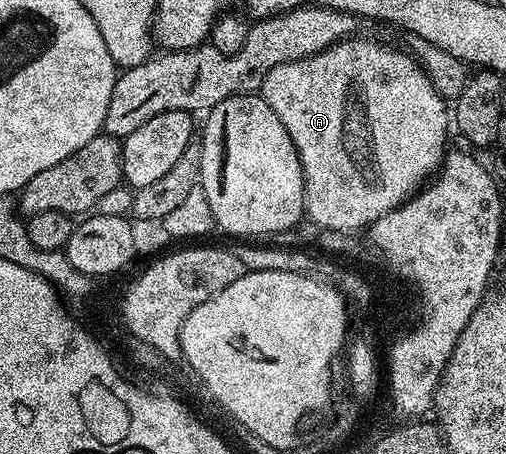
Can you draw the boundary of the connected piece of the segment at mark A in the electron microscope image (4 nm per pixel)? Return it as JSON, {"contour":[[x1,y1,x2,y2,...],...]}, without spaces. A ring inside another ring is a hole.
{"contour":[[358,38,342,39,315,55,288,61,284,65,276,65,276,69,272,69,264,77,260,92,262,99,268,101,272,113,276,113,276,117,280,117,284,129,288,129,288,137,292,137,292,145,296,145,296,153,300,157,302,176,304,177,304,197,306,198,304,215,307,220,310,218,322,231,358,233,361,227,362,230,369,228,370,224,375,223,380,217,384,217,384,213,405,203,441,167,448,150,446,134,452,131,452,119,448,114,447,100,443,99,440,93,436,93,432,81,428,81,424,69,409,50,397,51,396,48,389,47,388,44,381,43,378,39]]}

